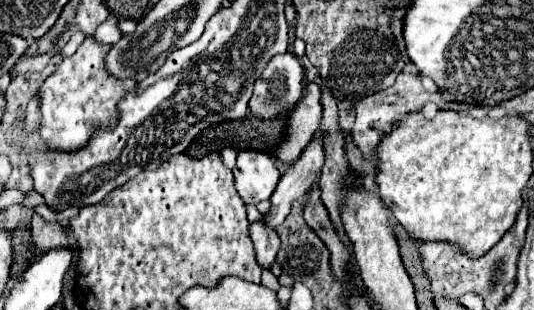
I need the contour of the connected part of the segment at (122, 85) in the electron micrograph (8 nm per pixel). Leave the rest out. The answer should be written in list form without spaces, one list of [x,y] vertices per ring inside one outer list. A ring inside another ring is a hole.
[[[86,37],[72,57],[66,57],[58,69],[40,87],[42,95],[42,127],[44,145],[54,151],[80,151],[98,131],[112,131],[118,123],[118,103],[124,95],[136,91],[136,79],[120,79],[106,71],[106,57],[112,45]]]

